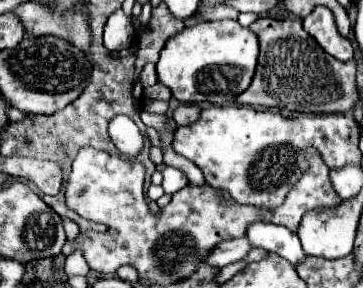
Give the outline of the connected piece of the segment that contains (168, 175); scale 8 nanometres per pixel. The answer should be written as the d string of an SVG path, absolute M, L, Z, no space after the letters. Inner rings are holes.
M164 164L162 176L164 176L164 180L162 180L162 188L164 188L166 194L174 194L178 188L188 186L188 178L186 178L186 174L184 174L182 170L174 168L174 166Z

